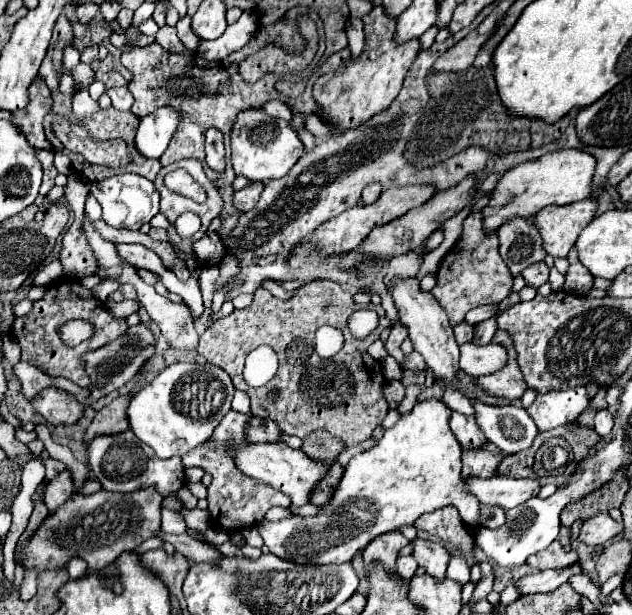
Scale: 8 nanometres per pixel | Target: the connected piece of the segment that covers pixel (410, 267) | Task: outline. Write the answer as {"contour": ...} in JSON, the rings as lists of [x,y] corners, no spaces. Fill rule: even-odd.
{"contour":[[[415,249],[415,251],[409,251],[405,255],[399,255],[399,257],[393,257],[389,261],[389,267],[387,267],[387,273],[385,273],[385,285],[389,285],[389,281],[393,277],[415,277],[423,265],[423,259],[425,259],[425,251],[421,249]]]}

